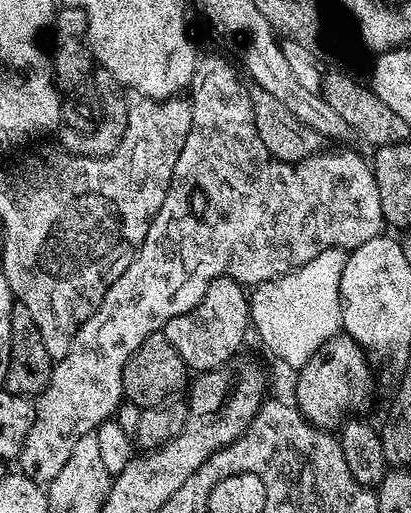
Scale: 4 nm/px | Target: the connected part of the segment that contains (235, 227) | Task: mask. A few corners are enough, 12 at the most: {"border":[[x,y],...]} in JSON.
{"border":[[204,55],[171,188],[38,393],[44,486],[213,278],[258,286],[384,235],[375,173],[237,162],[240,73]]}

